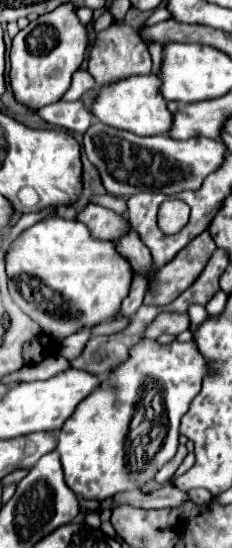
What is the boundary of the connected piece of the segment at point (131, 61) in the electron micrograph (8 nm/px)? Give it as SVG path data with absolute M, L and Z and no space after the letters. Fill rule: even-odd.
M114 22L110 28L98 32L88 54L88 72L94 76L98 86L128 78L132 74L150 74L150 54L146 42L138 38L138 30L126 26L124 22Z

